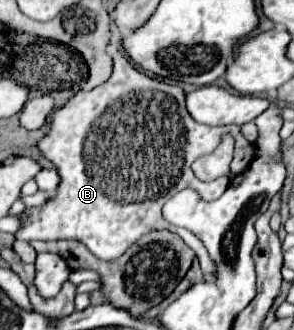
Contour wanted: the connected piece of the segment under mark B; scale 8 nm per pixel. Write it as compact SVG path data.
M120 50L114 54L114 72L104 84L100 84L98 88L90 92L78 92L76 96L66 100L64 106L56 108L50 114L48 132L40 138L38 150L58 170L60 184L46 204L36 208L26 208L20 214L20 230L16 232L16 238L26 242L30 242L32 238L34 240L80 240L100 260L114 260L122 256L122 252L126 252L126 248L130 248L146 232L166 228L170 232L176 232L194 250L196 258L200 260L202 272L212 274L214 266L210 264L208 252L206 248L202 248L202 242L192 232L186 232L186 228L178 228L166 222L162 216L162 206L166 200L170 200L170 196L186 188L196 190L206 202L212 202L224 194L224 190L228 188L228 178L200 182L190 170L190 164L198 156L212 152L216 148L222 134L232 134L236 140L234 160L230 164L232 174L242 174L250 166L250 162L254 160L254 146L242 136L238 126L214 128L214 126L198 124L186 110L184 90L180 86L168 86L168 84L160 84L158 80L150 80L150 78L146 80L146 78L148 76L140 74L130 64L128 56Z

